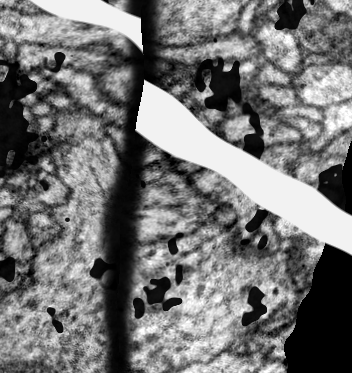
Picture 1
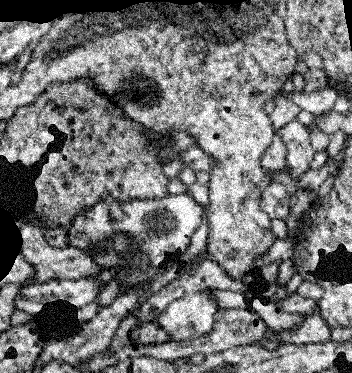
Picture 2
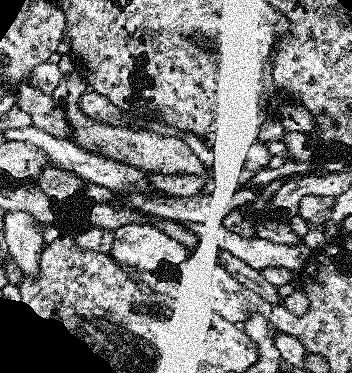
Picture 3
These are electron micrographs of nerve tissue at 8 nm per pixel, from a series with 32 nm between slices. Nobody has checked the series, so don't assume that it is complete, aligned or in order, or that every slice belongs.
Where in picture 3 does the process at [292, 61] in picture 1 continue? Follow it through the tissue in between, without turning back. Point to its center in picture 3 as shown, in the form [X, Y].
[25, 239]

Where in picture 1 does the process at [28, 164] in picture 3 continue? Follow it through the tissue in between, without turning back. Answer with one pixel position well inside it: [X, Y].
[335, 82]

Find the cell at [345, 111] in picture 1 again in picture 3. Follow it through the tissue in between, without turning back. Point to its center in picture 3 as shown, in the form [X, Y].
[14, 119]

